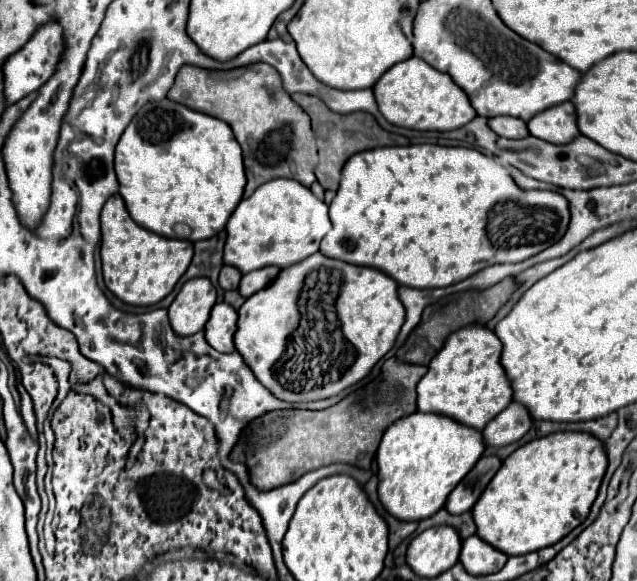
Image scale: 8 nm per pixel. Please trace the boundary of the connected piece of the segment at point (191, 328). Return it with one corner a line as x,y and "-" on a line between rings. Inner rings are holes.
209,278
187,280
169,306
169,320
173,330
181,336
191,336
203,330
215,302
217,290
209,282

